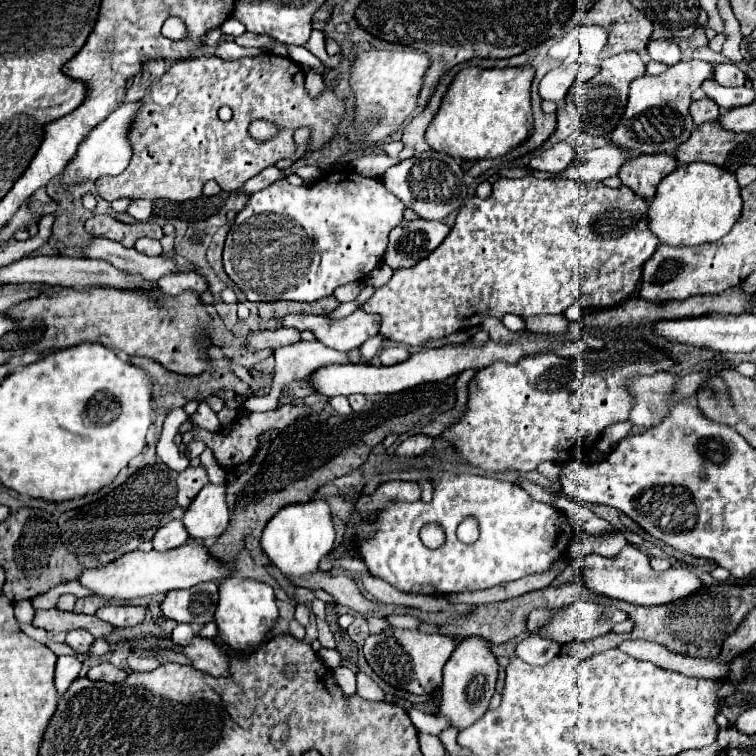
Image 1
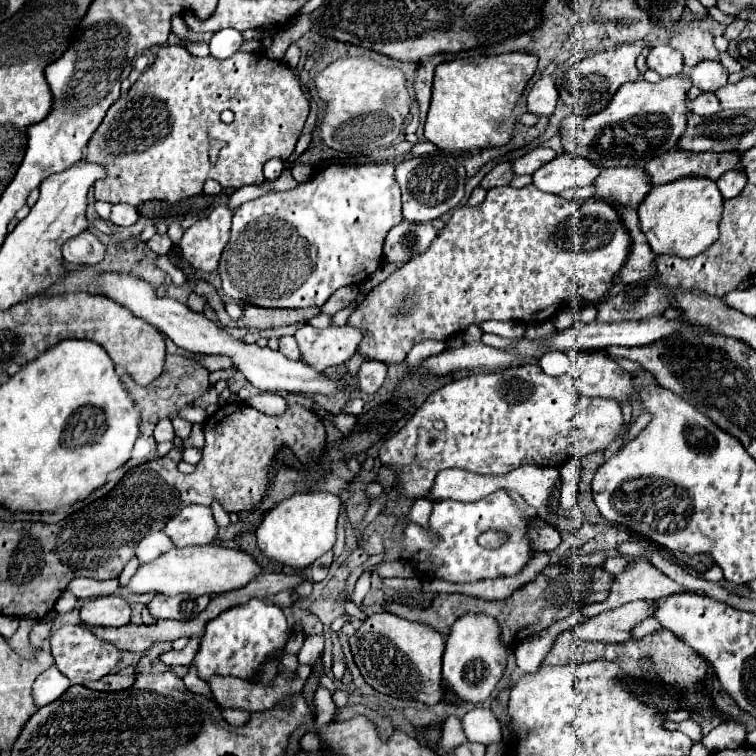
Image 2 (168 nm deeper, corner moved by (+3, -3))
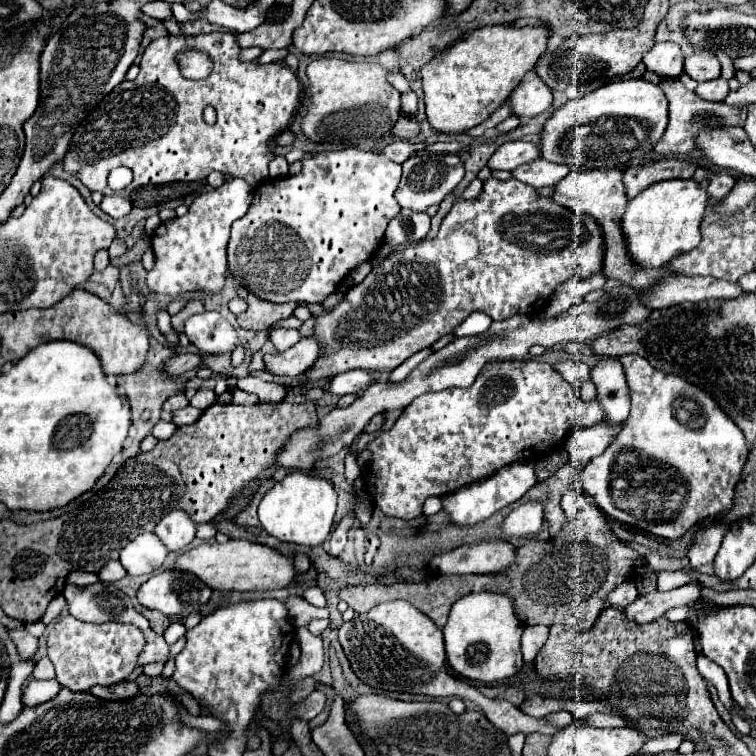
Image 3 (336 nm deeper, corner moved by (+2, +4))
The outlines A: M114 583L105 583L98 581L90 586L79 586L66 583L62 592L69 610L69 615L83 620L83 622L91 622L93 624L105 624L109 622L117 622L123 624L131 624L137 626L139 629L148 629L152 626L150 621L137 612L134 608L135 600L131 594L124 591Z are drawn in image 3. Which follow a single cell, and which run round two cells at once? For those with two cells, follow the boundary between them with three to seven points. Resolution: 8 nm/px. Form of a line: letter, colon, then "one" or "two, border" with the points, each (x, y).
A: one

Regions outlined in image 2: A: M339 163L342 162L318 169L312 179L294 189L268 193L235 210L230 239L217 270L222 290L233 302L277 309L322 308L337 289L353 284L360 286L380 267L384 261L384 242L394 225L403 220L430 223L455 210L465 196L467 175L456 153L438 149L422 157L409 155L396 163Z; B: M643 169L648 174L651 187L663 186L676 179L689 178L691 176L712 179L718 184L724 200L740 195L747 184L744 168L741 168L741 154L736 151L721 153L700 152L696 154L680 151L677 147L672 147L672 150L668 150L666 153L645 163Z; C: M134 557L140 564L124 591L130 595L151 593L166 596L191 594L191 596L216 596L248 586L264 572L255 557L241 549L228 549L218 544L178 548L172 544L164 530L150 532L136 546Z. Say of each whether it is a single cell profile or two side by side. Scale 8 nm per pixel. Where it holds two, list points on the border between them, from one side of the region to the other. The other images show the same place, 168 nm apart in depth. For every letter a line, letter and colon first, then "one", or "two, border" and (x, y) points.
A: two, border (395, 163), (394, 176), (400, 190), (403, 219)
B: two, border (740, 166), (726, 170), (716, 181)
C: two, border (174, 547), (172, 546), (151, 561), (140, 564)

